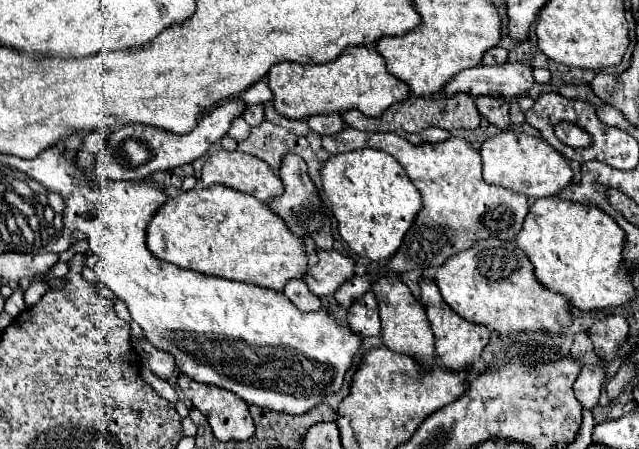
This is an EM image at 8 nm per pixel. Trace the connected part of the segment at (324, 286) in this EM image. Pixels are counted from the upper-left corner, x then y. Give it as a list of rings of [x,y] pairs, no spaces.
[[[318,251],[318,265],[310,267],[304,281],[318,297],[334,295],[340,285],[354,277],[354,261],[338,251]]]

